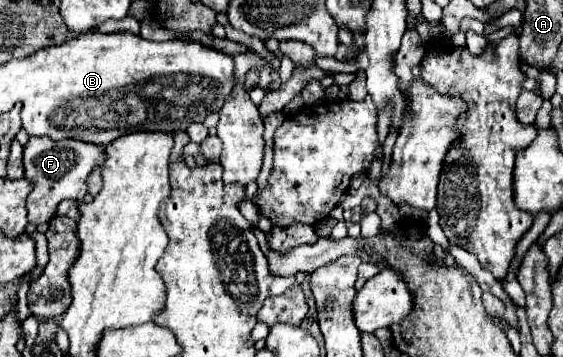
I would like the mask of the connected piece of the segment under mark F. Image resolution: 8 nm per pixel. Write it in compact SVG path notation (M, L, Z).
M31 137L23 151L23 163L25 163L25 179L33 183L33 191L27 199L29 223L39 225L51 221L61 201L65 199L83 201L83 197L87 195L85 181L89 173L95 167L103 167L105 163L105 147L75 139L51 141L49 137Z

